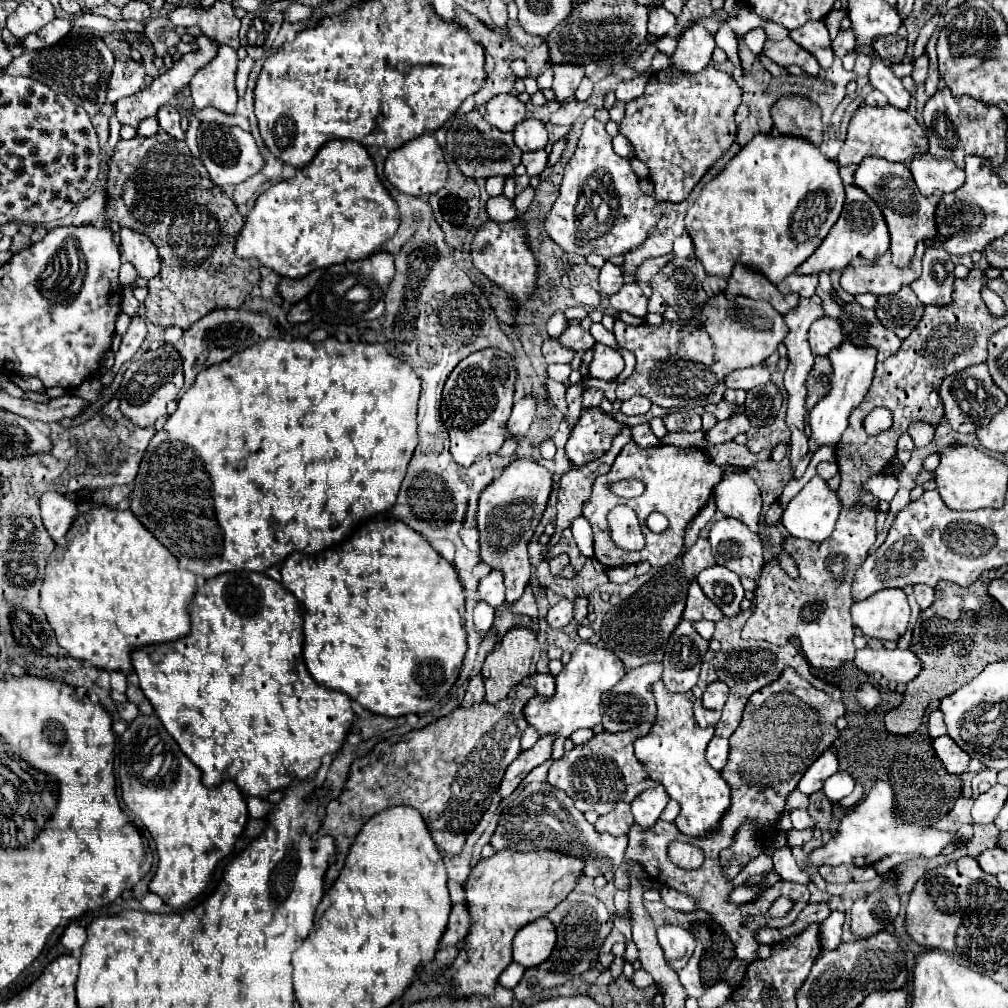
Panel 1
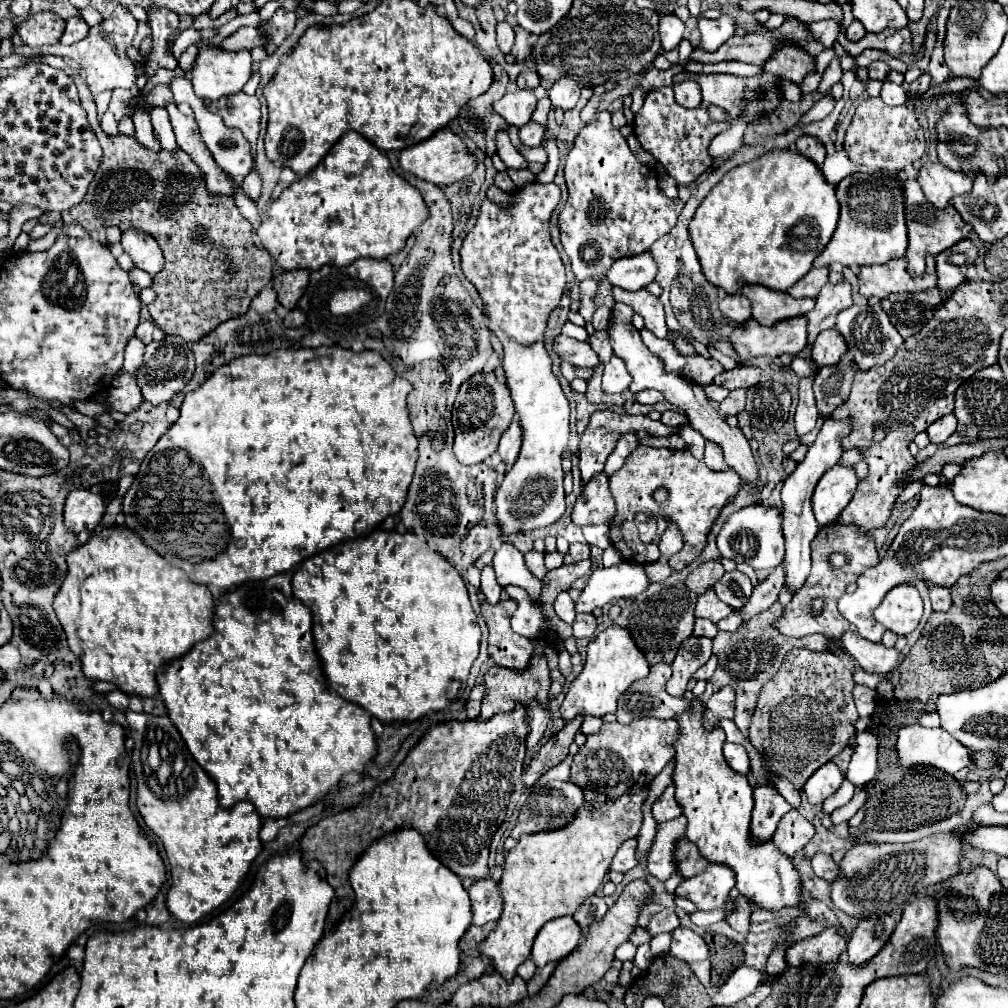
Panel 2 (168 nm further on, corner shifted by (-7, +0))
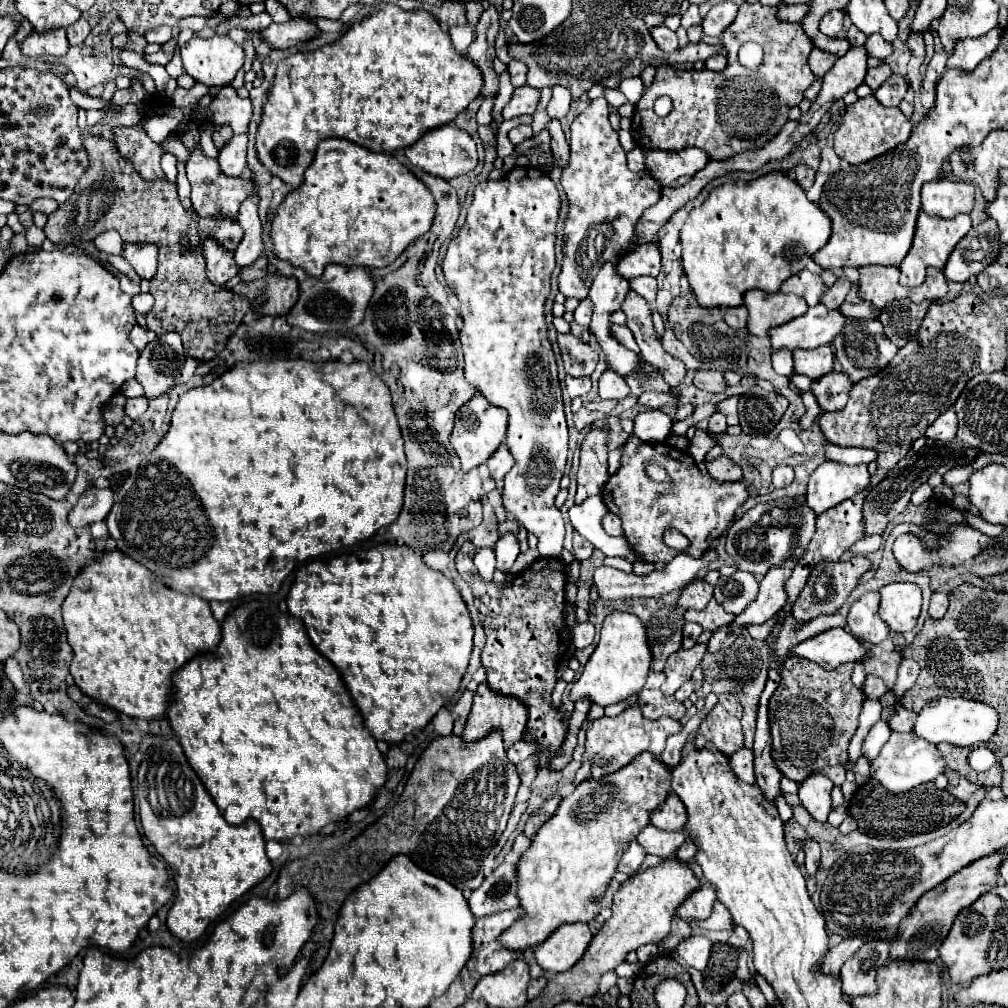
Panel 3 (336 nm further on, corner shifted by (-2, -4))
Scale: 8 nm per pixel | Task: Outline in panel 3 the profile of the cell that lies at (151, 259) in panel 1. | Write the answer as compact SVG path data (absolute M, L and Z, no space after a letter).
M125 244L123 256L141 278L151 280L155 276L155 272L157 272L157 248L155 248L155 244Z

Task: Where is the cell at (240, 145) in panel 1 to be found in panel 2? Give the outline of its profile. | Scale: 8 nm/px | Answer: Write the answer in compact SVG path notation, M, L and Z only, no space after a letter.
M176 78L174 84L170 86L170 90L172 90L176 102L188 102L188 104L192 106L194 118L196 118L196 122L198 122L198 126L200 126L202 140L204 140L206 148L210 150L210 154L214 156L216 164L218 164L220 168L224 168L224 172L228 172L232 178L244 178L244 176L248 176L248 174L252 172L252 168L254 168L254 158L252 158L252 146L250 146L250 142L242 136L242 132L240 132L238 128L228 128L218 114L214 114L214 112L210 112L208 108L204 108L204 104L200 102L200 98L194 96L194 92L192 92L192 82L190 82L190 80L186 80L186 78Z

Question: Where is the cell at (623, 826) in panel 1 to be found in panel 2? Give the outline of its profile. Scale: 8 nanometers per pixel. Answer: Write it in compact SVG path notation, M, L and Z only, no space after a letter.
M640 786L634 792L628 792L614 802L604 802L602 808L594 808L590 802L576 814L574 822L562 830L554 832L540 832L540 834L524 834L520 836L518 844L506 852L504 858L504 872L498 880L498 890L502 898L502 916L496 928L488 934L488 938L480 944L480 954L492 960L492 968L504 976L504 980L512 980L516 976L516 968L530 956L532 942L538 930L558 916L570 916L574 910L584 902L584 898L592 896L604 882L608 874L608 866L620 848L620 844L628 838L636 838L640 824L642 824L642 802L646 798L646 790Z

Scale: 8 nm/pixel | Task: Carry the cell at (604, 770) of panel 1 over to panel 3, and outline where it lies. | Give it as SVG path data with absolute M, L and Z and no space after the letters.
M635 706L623 710L621 714L609 718L601 716L597 720L587 720L585 724L587 730L587 744L585 744L585 760L593 760L591 776L601 778L609 772L615 772L623 766L627 766L637 754L641 752L651 752L655 756L661 756L665 748L665 740L671 734L677 734L681 730L681 722L673 718L659 718L659 720L649 720L641 714L641 710Z

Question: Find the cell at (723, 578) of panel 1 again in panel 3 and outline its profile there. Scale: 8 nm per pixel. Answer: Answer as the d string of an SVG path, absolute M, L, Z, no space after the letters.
M737 570L727 578L719 578L715 586L715 600L723 606L725 612L741 614L749 602L757 596L757 580L753 574Z

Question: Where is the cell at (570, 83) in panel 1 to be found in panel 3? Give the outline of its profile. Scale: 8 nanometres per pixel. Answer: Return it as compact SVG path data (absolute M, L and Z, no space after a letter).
M553 86L553 98L547 106L547 114L551 120L561 120L567 116L569 112L569 104L571 104L571 94L567 88L563 86Z

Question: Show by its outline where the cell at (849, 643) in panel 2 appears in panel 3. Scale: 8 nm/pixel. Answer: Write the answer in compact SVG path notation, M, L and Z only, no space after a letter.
M829 628L821 636L813 636L811 640L803 640L803 644L795 644L791 652L795 656L813 660L825 670L835 670L845 662L865 660L865 650L857 638L843 628Z

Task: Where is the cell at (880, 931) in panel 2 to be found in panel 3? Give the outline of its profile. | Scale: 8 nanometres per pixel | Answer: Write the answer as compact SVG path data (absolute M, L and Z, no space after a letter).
M883 940L867 942L855 956L851 956L843 964L843 968L841 968L843 992L849 998L877 992L875 974L883 964L887 964L889 948L891 948L891 944L887 944Z

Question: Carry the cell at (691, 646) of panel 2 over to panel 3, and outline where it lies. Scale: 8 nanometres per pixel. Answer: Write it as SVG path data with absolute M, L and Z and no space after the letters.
M695 644L689 650L681 648L679 652L671 654L667 658L667 664L665 664L665 670L663 670L667 680L661 686L661 692L671 698L677 692L677 688L691 678L691 672L695 670L695 666L699 666L703 654L705 654L705 646L703 644Z

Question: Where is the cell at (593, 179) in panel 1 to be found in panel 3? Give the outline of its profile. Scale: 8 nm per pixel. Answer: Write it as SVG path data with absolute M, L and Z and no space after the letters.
M605 98L591 100L583 114L579 114L571 124L571 158L569 164L563 168L561 186L567 192L569 198L569 216L565 220L565 248L563 248L563 262L561 262L561 274L557 278L559 292L565 296L573 296L577 300L587 298L591 282L595 274L601 270L601 266L623 254L635 236L635 224L639 222L641 214L653 206L661 198L661 186L647 176L647 172L631 172L627 168L627 154L619 144L619 134L609 124L609 104Z

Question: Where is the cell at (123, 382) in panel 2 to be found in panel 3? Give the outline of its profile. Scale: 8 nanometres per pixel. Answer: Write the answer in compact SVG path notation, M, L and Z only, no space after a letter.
M129 398L127 406L125 406L125 414L133 420L137 420L139 416L143 416L143 412L147 410L147 398Z

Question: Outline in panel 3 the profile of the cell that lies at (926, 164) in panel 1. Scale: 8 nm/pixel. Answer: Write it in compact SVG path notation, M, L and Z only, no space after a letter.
M943 178L939 182L923 184L921 188L921 208L929 216L953 218L955 214L971 214L975 206L975 186L967 182L953 182Z

